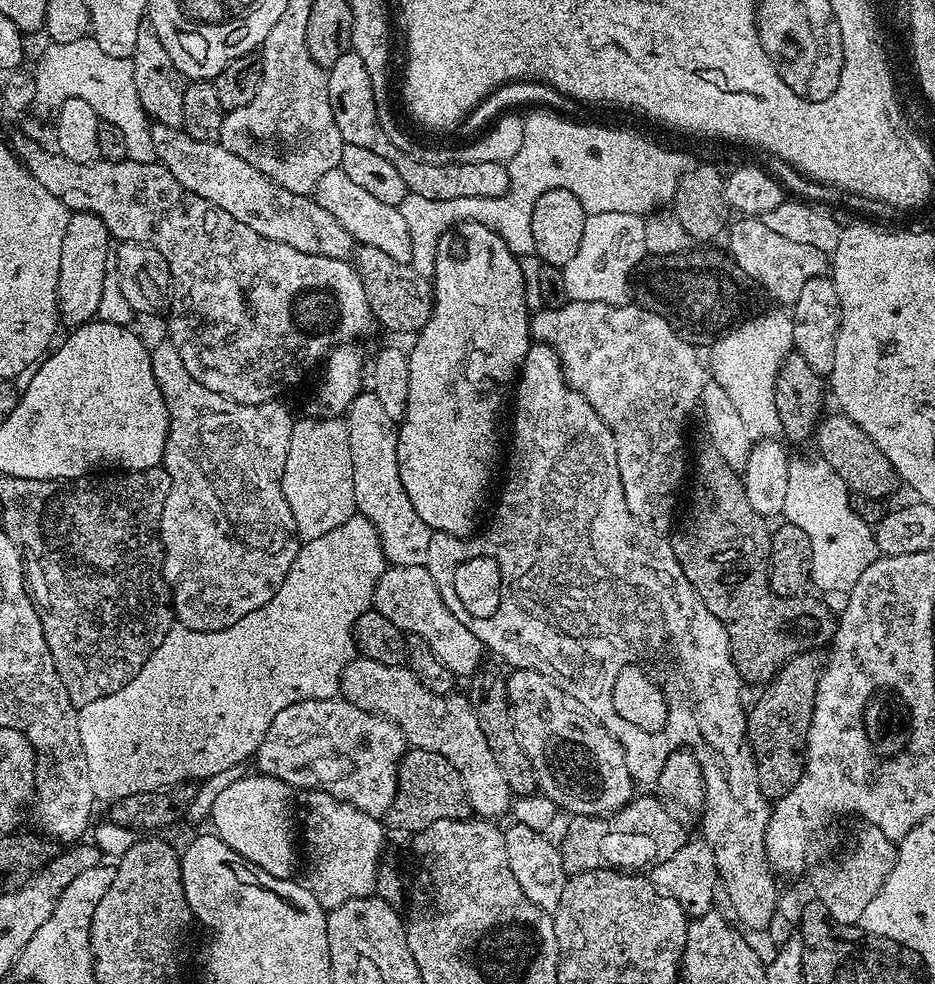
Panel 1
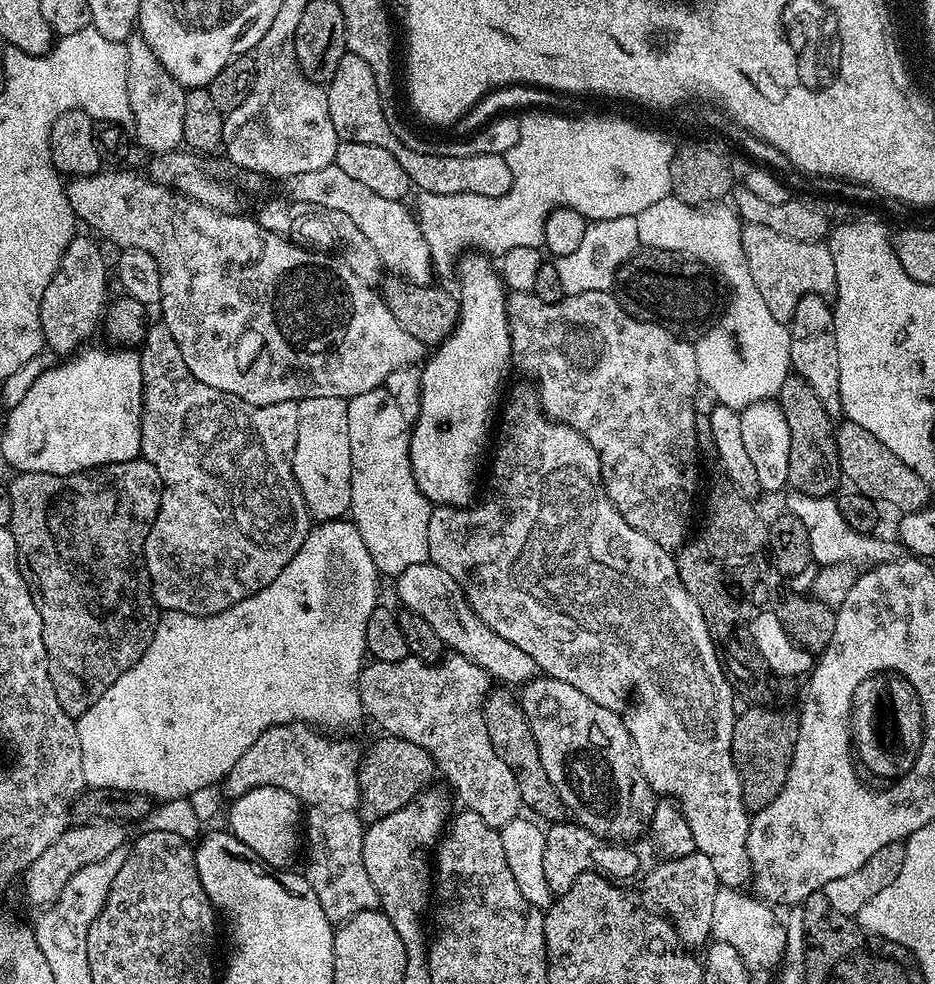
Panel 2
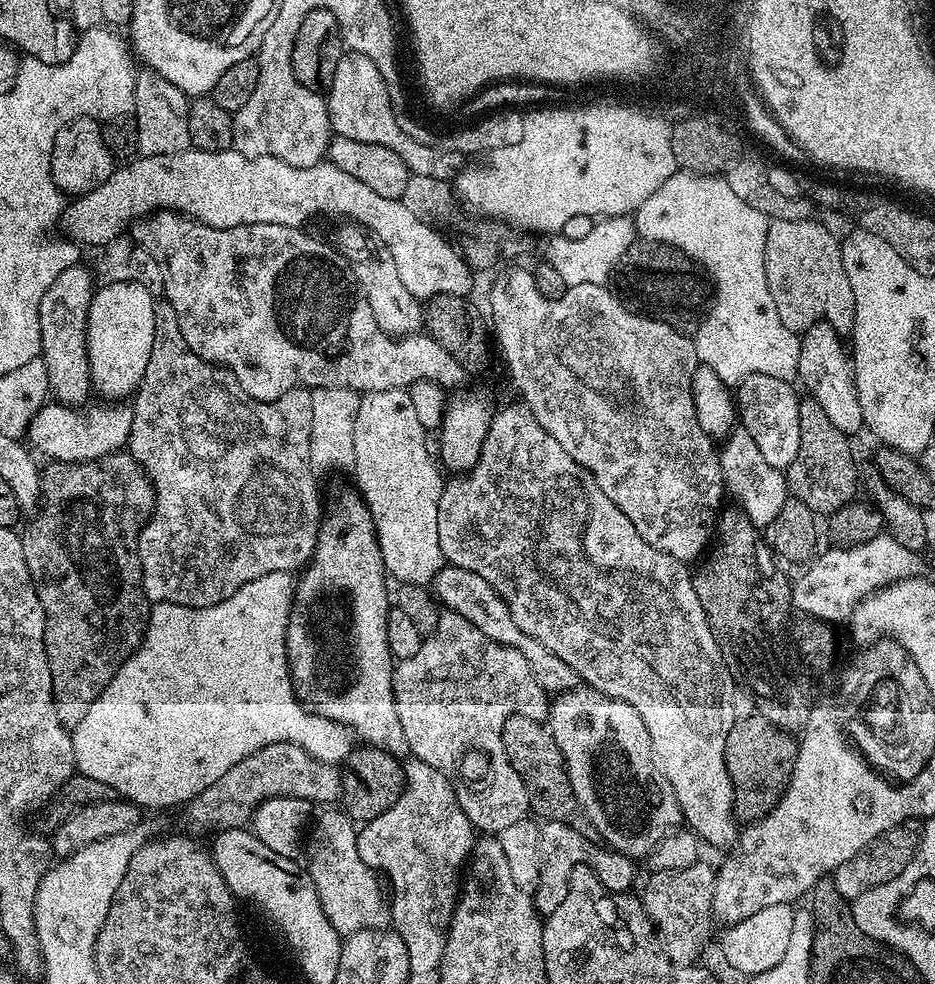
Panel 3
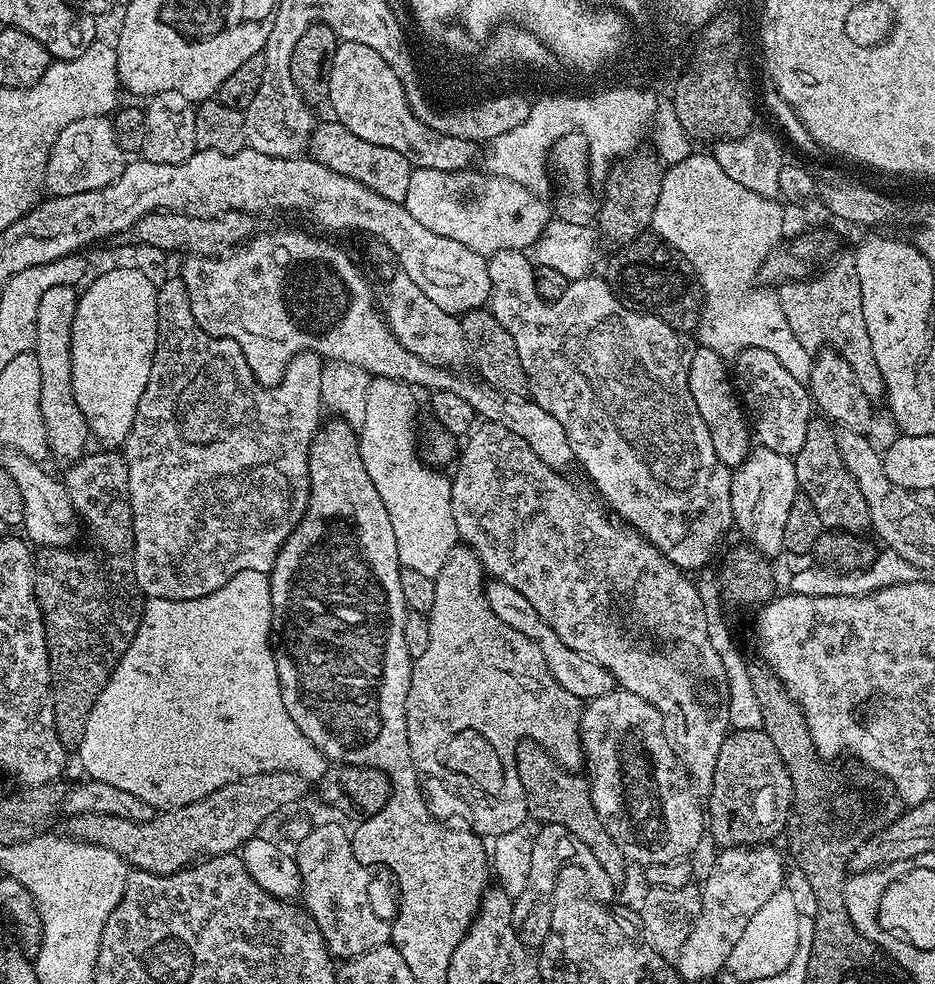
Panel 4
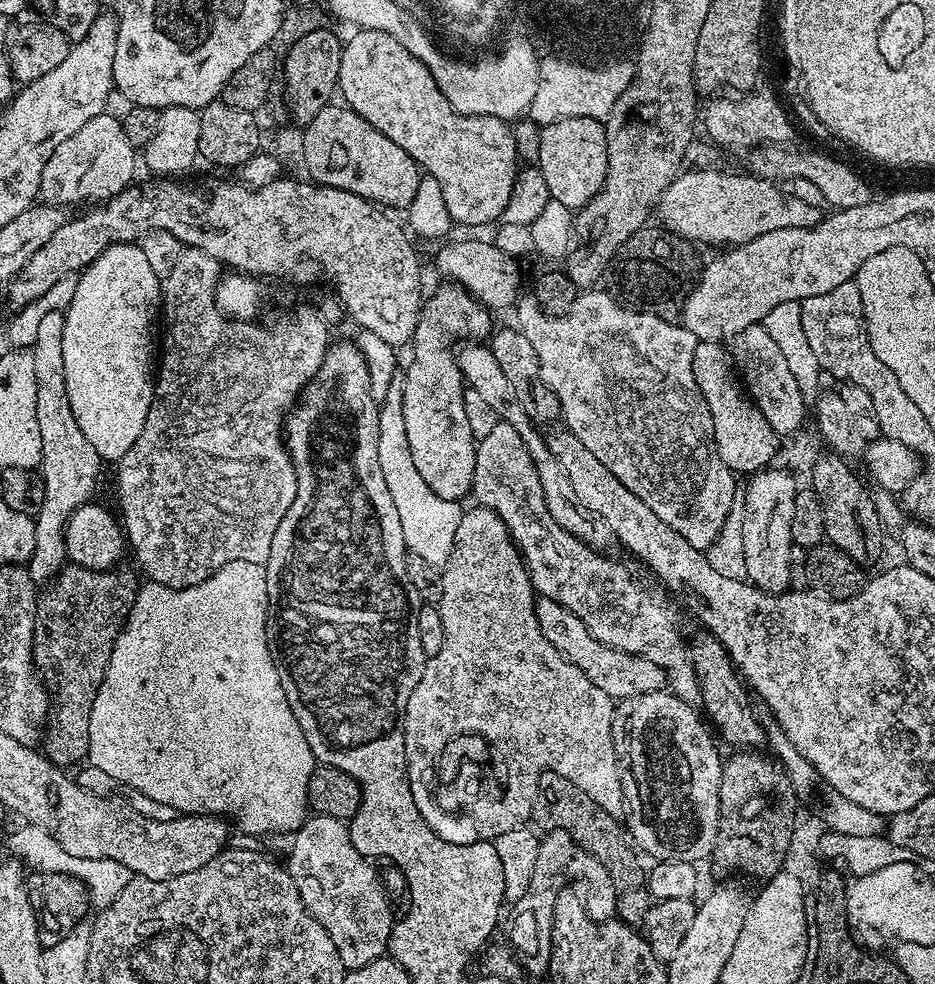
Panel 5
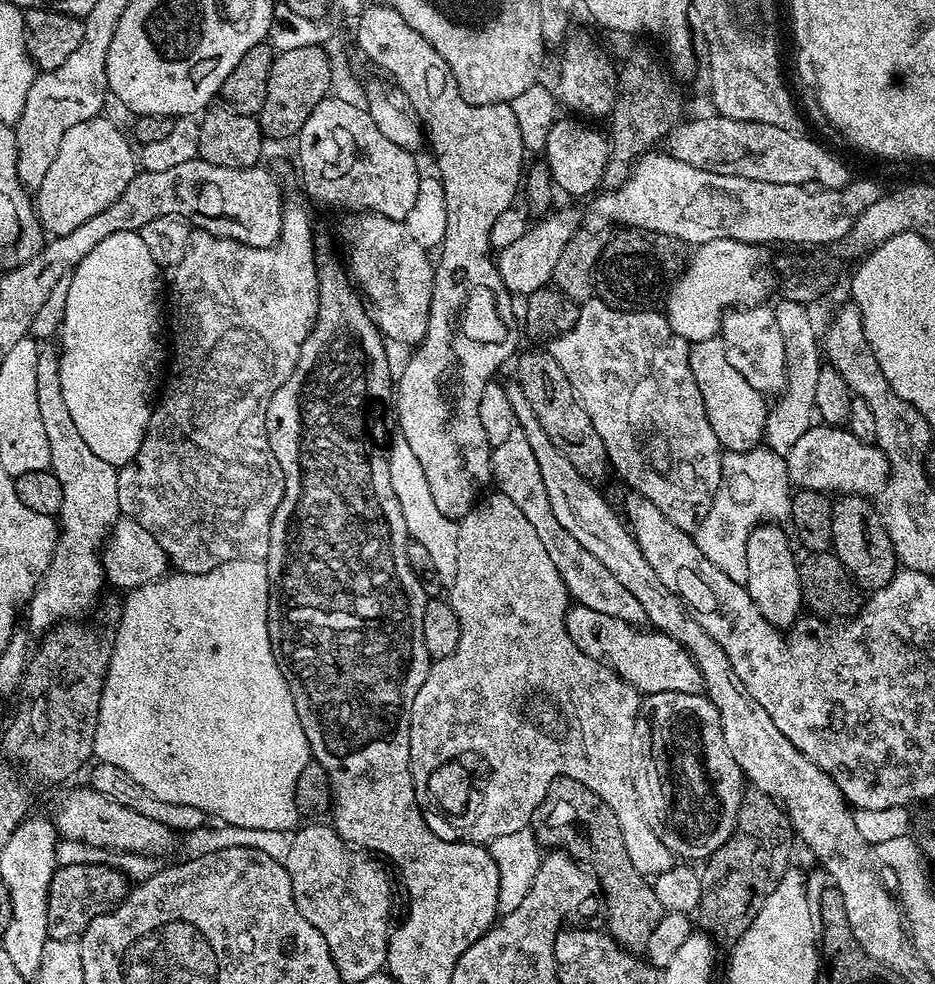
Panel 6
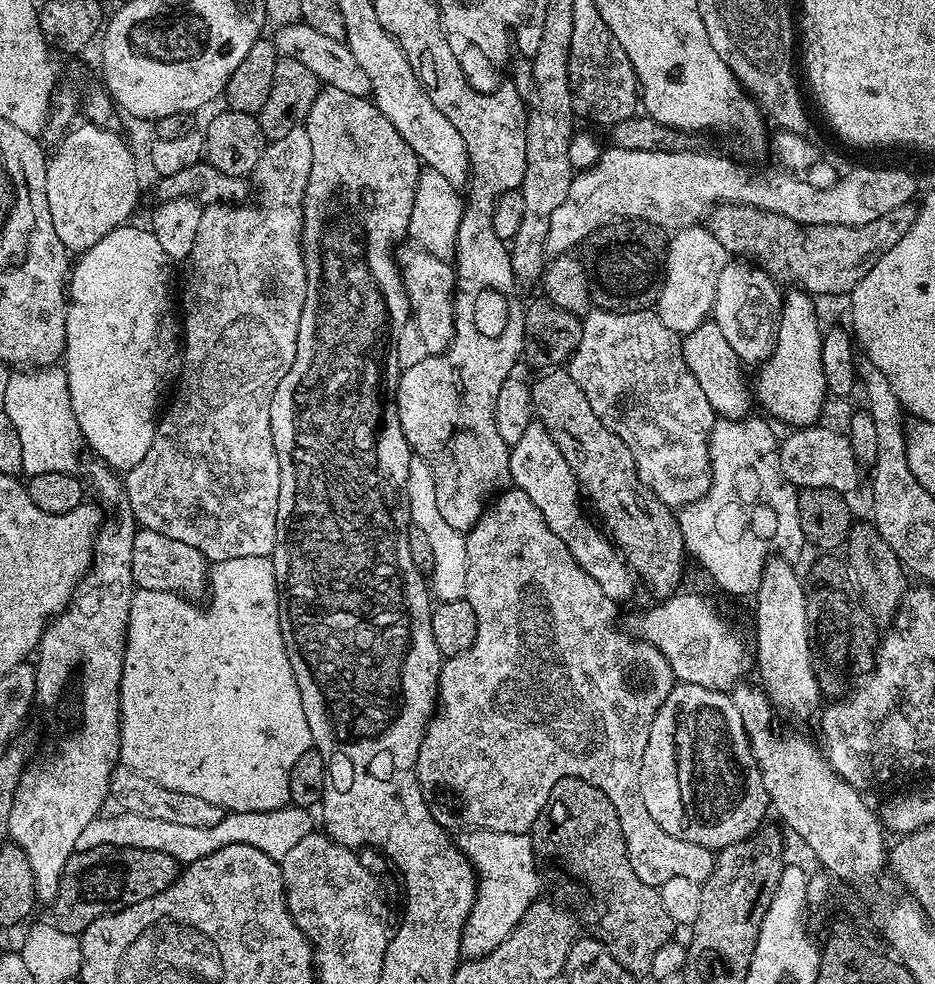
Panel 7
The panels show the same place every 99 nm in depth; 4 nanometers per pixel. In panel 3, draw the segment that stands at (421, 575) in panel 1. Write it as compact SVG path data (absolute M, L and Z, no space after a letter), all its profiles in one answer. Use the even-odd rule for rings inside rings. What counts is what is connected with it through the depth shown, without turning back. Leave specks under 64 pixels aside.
M445 566L430 581L430 588L435 599L447 611L456 612L462 618L469 620L478 631L486 638L493 640L495 644L505 644L507 648L519 650L524 655L534 678L544 687L545 692L559 694L571 692L573 688L577 687L578 681L574 670L570 670L570 666L566 666L566 662L562 662L562 658L558 658L553 652L546 650L546 646L542 646L542 642L538 642L522 630L518 630L518 626L512 621L512 615L506 602L485 580L478 578L478 574L455 566Z

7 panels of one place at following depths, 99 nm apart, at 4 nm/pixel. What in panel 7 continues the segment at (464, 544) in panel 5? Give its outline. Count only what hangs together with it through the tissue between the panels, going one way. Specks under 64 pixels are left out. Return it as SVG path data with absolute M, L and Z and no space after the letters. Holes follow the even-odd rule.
M512 486L499 493L485 507L484 513L478 518L478 522L466 533L466 598L470 606L474 606L474 618L478 618L478 634L474 646L470 650L462 650L462 654L447 657L440 665L440 694L438 697L438 711L428 722L428 728L424 731L422 746L418 750L416 759L416 781L419 784L446 784L452 786L462 802L464 802L464 820L472 822L473 828L485 828L495 832L523 832L527 833L536 823L544 807L548 804L550 790L562 778L573 776L590 782L618 810L618 818L622 822L622 834L626 838L626 850L630 854L630 866L634 874L647 888L659 889L662 884L674 878L676 875L702 882L714 871L714 852L706 846L695 845L692 842L684 842L681 838L674 838L660 829L646 810L643 802L640 782L640 767L644 764L644 751L649 751L652 726L655 722L656 711L666 701L674 685L672 668L668 660L653 644L639 638L627 636L615 628L617 601L612 600L598 586L586 570L582 570L576 560L564 547L562 538L546 526L538 506L530 502L530 498L522 489Z

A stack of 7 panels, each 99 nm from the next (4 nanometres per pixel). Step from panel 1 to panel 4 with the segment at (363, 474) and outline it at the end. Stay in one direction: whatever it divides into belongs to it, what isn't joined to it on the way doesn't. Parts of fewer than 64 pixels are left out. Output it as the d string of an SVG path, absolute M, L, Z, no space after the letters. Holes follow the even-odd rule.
M381 376L369 379L366 390L366 418L362 418L358 425L358 435L366 474L370 474L370 482L374 482L382 498L382 506L386 506L386 514L390 514L390 526L394 526L394 542L398 542L400 567L418 570L421 574L434 578L442 570L452 549L457 547L458 537L452 513L451 479L440 473L443 471L425 463L418 451L415 395L417 396L417 393L412 385L403 384L401 380Z

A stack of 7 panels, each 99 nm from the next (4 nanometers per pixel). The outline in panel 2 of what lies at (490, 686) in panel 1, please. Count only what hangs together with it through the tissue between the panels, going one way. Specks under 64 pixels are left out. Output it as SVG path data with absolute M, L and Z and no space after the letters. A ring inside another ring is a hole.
M508 686L496 687L493 687L484 697L482 705L484 709L483 731L490 734L489 742L498 754L498 758L502 758L502 762L506 762L506 766L510 766L514 782L518 782L519 803L524 803L529 808L527 811L541 821L563 821L566 809L558 790L554 790L554 782L550 782L550 778L546 778L546 770L542 770L542 758L538 754L538 742L534 742L530 722L524 711L520 709L513 689Z

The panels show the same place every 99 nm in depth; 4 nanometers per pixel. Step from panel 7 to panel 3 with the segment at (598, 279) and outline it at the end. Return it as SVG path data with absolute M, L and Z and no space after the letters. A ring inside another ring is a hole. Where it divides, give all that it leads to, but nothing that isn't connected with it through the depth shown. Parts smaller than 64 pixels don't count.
M637 239L622 254L610 284L625 308L685 334L698 331L710 304L710 284L699 263L659 240Z

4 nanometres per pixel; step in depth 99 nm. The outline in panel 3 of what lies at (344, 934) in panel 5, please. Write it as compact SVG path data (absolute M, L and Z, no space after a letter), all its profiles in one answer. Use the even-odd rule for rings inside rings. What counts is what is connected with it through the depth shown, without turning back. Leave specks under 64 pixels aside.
M332 810L321 811L324 813L317 820L315 817L314 823L307 833L306 856L308 852L308 864L306 863L306 871L312 880L314 890L318 894L318 902L322 902L322 910L326 914L330 926L334 926L334 930L344 938L351 936L358 930L369 927L369 925L374 928L388 928L390 908L386 903L385 893L384 896L380 893L381 881L378 879L377 873L368 868L366 862L362 862L362 858L358 854L358 846L356 845L357 825L349 820L343 811L328 811Z

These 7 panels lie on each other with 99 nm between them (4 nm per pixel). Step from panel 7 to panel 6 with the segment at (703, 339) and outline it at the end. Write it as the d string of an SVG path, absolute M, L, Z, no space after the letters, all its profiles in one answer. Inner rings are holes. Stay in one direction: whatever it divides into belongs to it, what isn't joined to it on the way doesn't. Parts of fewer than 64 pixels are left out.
M719 338L703 340L692 344L688 349L690 358L690 374L694 374L694 382L698 382L698 390L702 390L702 402L706 406L706 418L710 418L710 426L714 426L714 434L718 438L721 449L747 450L757 447L764 440L764 427L770 407L769 401L734 366L726 359L724 343Z

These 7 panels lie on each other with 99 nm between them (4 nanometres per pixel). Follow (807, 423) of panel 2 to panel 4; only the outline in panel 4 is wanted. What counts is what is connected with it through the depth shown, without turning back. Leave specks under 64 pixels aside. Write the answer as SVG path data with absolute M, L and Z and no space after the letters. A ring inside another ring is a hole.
M814 418L806 426L806 438L802 450L794 457L796 461L796 487L814 502L818 518L822 518L825 529L864 534L870 528L870 510L866 510L866 498L858 490L858 482L850 478L842 454L838 454L837 429L827 419Z

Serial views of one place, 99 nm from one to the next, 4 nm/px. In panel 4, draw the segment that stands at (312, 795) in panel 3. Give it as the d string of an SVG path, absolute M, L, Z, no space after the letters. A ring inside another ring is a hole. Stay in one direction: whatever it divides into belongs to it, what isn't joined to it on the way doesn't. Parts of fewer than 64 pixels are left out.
M263 772L245 780L230 782L214 790L214 794L206 794L206 798L190 802L190 806L169 812L157 811L156 816L146 822L83 812L67 821L66 832L73 840L101 844L116 852L133 869L165 876L189 867L201 858L226 856L243 849L275 812L298 803L307 788L310 788L309 781L297 772Z

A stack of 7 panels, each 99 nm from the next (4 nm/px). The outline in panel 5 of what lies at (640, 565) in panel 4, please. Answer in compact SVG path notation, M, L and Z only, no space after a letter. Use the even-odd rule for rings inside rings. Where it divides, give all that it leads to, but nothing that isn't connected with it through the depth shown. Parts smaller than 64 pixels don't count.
M498 422L486 438L478 441L476 457L474 458L471 495L476 496L475 503L482 508L489 508L491 512L497 512L502 522L508 527L508 534L512 537L512 543L516 545L528 570L528 576L532 580L533 589L540 596L550 598L566 610L573 612L582 620L598 642L610 646L614 650L622 650L631 656L641 656L650 662L654 662L663 668L667 683L670 685L672 695L679 700L696 702L700 699L700 680L696 677L696 671L692 665L692 659L688 656L689 641L684 640L684 632L680 629L680 612L667 591L659 587L647 588L642 584L641 577L636 575L628 578L628 582L618 582L616 572L612 568L612 558L601 554L597 549L583 544L579 537L560 528L544 505L544 495L536 468L532 465L530 454L514 426Z

